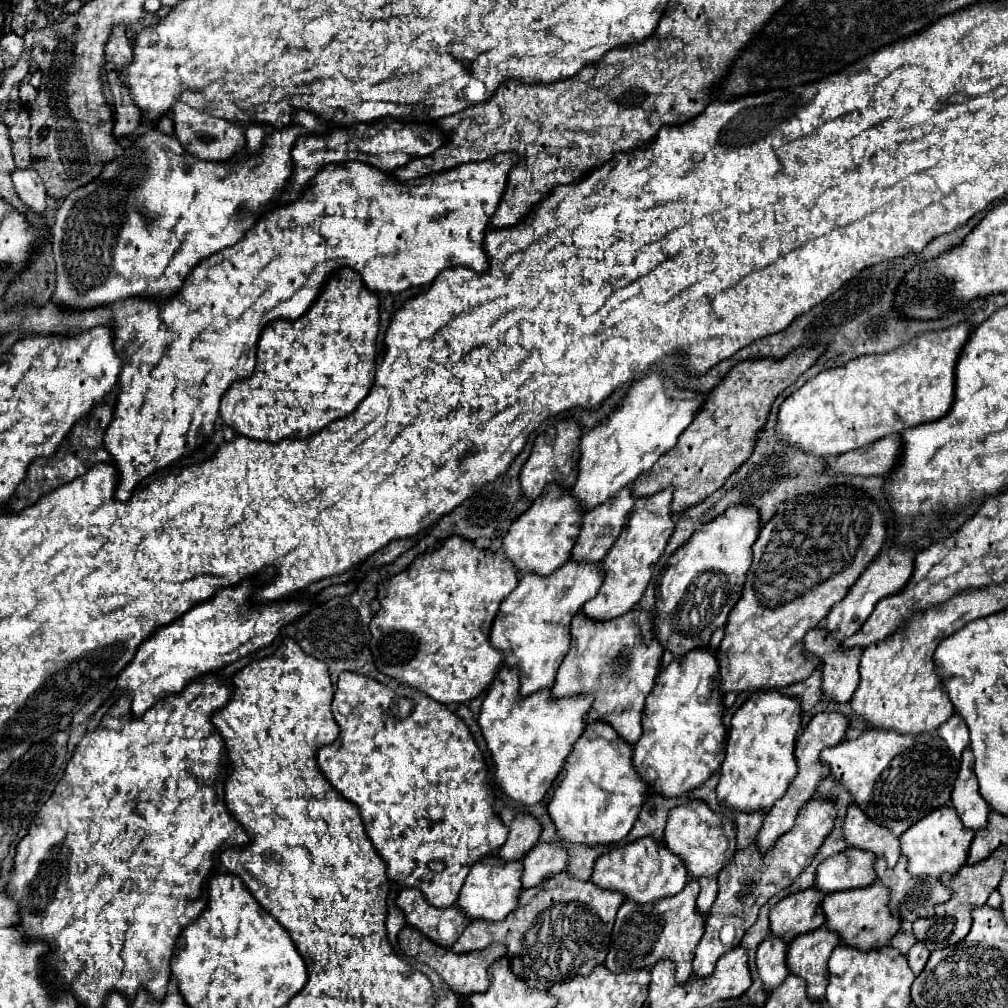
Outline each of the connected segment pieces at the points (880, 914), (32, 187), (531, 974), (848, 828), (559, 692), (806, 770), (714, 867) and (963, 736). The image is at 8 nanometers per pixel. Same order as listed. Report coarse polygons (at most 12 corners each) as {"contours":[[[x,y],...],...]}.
{"contours":[[[881,884],[827,894],[827,930],[843,944],[873,950],[901,922]],[[15,168],[21,202],[45,214],[45,186],[33,168]],[[561,872],[451,950],[549,990],[603,964],[619,892]],[[855,804],[843,818],[843,840],[883,856],[893,868],[901,856],[899,840],[869,822]],[[581,612],[553,698],[593,698],[631,746],[653,690],[661,644],[653,616],[607,622]],[[821,712],[795,744],[799,772],[765,814],[755,846],[765,856],[793,828],[829,774],[821,750],[839,744],[847,718]],[[705,802],[669,812],[663,840],[699,882],[707,916],[737,850],[733,822]],[[953,714],[937,732],[957,760],[969,744],[969,730]]]}

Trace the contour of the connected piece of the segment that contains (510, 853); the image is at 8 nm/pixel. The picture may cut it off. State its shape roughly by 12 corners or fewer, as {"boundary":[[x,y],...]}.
{"boundary":[[503,808],[507,842],[497,858],[521,860],[537,844],[541,824],[515,808]]}

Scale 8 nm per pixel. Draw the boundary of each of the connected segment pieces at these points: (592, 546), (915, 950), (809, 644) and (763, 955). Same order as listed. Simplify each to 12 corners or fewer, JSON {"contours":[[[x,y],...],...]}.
{"contours":[[[625,488],[585,512],[571,560],[601,562],[635,498]],[[917,942],[907,954],[915,974],[925,968],[929,950]],[[815,628],[803,638],[819,658],[821,694],[849,702],[859,684],[861,652]],[[775,936],[757,948],[757,972],[767,992],[789,976],[787,946]]]}

